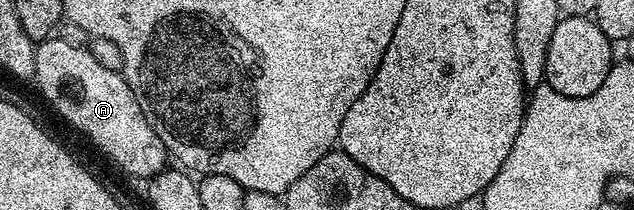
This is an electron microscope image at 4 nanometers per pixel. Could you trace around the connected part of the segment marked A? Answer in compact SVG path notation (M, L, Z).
M52 36L36 45L34 85L39 85L43 98L72 126L80 130L101 153L112 158L121 169L135 178L149 180L168 165L169 155L157 132L149 124L145 112L141 112L141 104L137 104L137 96L129 88L118 69L110 70L95 54L90 54L83 46L75 42L66 42L60 36Z

